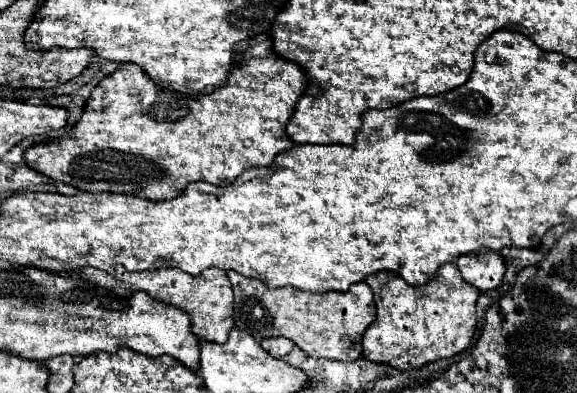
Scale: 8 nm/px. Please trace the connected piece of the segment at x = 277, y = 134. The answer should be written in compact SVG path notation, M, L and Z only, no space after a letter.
M258 34L258 36L252 36L248 38L246 42L240 42L236 46L236 60L232 64L232 74L230 74L230 80L214 90L212 94L208 96L196 96L196 98L187 98L182 94L176 94L172 90L166 90L162 86L156 86L154 80L150 80L150 76L140 70L136 64L120 64L114 74L106 76L90 94L88 102L86 102L86 108L84 108L84 114L82 118L76 122L76 126L70 130L70 134L64 134L62 138L54 140L54 142L44 142L44 144L36 144L36 146L30 146L26 150L26 162L36 170L36 172L42 172L46 176L50 176L52 180L56 182L66 182L78 190L84 190L84 192L118 192L118 194L130 194L130 196L138 196L138 198L146 198L146 200L172 200L176 196L180 196L186 186L190 182L198 182L198 180L204 180L204 182L210 182L210 184L216 184L216 186L228 186L232 184L242 172L250 170L250 168L266 168L274 162L274 158L280 154L280 152L286 152L290 148L294 148L294 140L290 140L290 136L286 134L286 124L294 112L294 106L298 102L298 98L302 96L302 92L308 88L308 78L306 78L306 72L302 70L302 66L296 66L296 62L288 62L284 60L282 56L278 56L274 52L274 40L270 34Z

